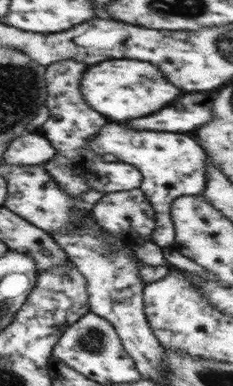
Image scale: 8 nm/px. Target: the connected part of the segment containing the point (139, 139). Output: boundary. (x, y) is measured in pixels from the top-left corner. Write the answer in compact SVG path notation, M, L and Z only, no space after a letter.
M108 123L102 127L98 137L90 139L90 147L96 153L116 155L122 163L133 165L143 175L140 190L155 211L155 228L150 238L161 250L171 249L175 241L175 227L171 216L171 203L178 197L194 196L204 192L207 171L206 155L194 137L180 133L158 133L126 129L118 123Z

